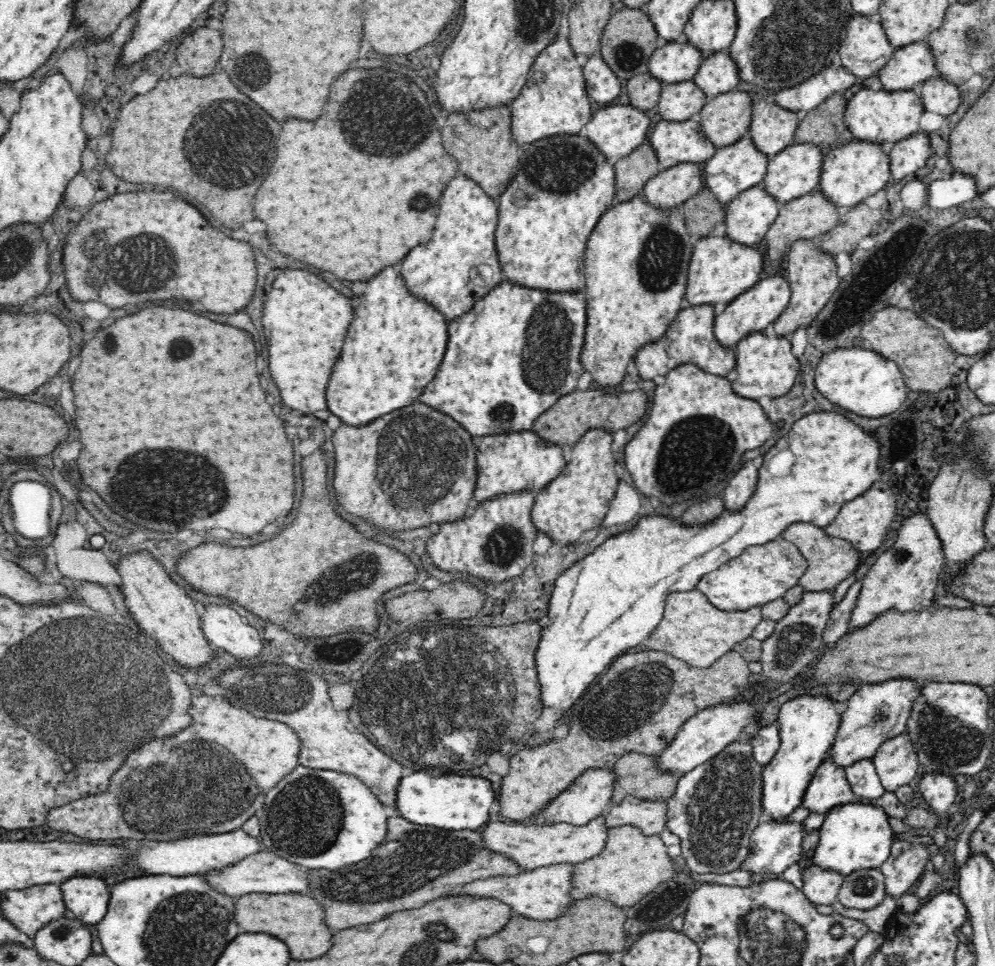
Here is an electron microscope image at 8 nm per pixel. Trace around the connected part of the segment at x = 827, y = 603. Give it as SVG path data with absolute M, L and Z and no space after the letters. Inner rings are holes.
M825 588L820 591L805 591L798 602L789 606L788 612L780 620L776 621L772 634L762 641L762 656L760 664L763 677L767 679L766 692L776 689L779 685L796 675L802 666L813 658L816 646L823 643L823 634L827 628L834 605L834 593L836 588Z

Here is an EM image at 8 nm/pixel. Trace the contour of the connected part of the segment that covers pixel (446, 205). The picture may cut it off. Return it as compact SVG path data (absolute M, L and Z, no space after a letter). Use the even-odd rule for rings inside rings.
M458 170L440 198L440 214L430 238L414 246L404 258L404 278L408 278L408 286L412 286L416 294L432 298L432 302L440 306L440 312L448 314L448 320L468 310L476 294L484 294L506 277L495 243L498 217L497 197L488 194L472 176Z

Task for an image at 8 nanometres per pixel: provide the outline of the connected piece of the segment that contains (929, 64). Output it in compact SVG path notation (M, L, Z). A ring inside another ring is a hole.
M924 41L912 42L895 48L894 55L879 71L883 86L898 90L901 87L919 87L930 75L938 74L930 44Z

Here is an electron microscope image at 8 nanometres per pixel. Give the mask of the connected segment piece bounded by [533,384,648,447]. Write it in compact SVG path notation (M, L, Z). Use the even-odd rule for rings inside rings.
M633 385L630 392L620 394L606 394L602 388L588 388L588 390L570 390L561 395L556 402L549 406L536 418L533 429L538 430L545 438L571 447L589 427L604 426L612 433L620 428L627 428L642 418L648 408L646 392Z

